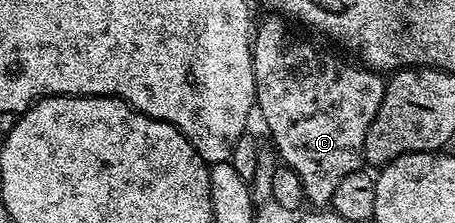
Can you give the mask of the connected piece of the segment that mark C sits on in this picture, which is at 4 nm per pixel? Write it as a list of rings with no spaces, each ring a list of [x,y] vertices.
[[[266,16],[270,17],[264,18],[259,25],[257,22],[252,33],[256,109],[262,112],[274,136],[279,153],[277,156],[282,156],[285,165],[300,175],[307,202],[314,207],[326,207],[330,205],[336,191],[336,183],[340,183],[344,175],[363,168],[368,127],[372,127],[372,119],[376,119],[376,111],[380,111],[386,81],[381,72],[367,69],[358,63],[353,65],[350,61],[341,61],[336,54],[325,53],[306,41],[293,41],[286,37],[287,22],[281,16]]]

